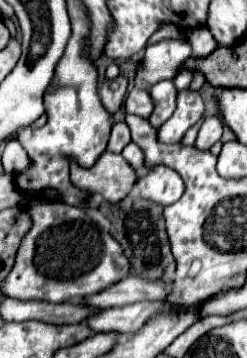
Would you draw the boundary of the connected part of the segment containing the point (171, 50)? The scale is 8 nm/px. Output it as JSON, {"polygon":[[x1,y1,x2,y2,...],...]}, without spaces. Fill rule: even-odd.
{"polygon":[[161,40,147,46,143,66,135,76,135,86,149,90,159,80,171,80,177,68,191,56,191,44,187,40]]}

